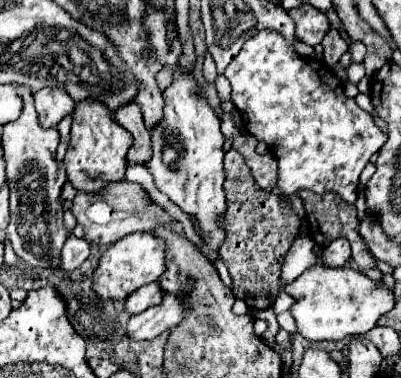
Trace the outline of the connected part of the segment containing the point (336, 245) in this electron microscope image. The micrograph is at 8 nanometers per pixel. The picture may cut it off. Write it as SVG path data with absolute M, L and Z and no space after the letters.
M336 238L332 240L324 252L322 252L322 260L328 268L340 268L350 260L350 244L346 238Z

